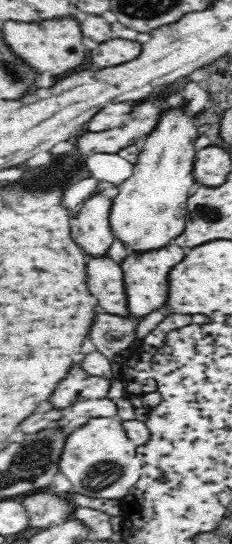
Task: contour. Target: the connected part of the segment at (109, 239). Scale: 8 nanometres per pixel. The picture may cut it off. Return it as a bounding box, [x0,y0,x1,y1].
[72,185,115,254]

